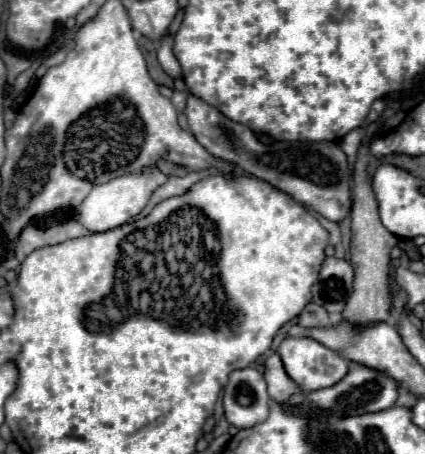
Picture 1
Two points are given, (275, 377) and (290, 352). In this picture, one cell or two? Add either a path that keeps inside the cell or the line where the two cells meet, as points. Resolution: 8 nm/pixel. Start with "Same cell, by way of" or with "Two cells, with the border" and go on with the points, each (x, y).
Two cells, with the border (277, 353), (281, 357), (282, 369), (285, 369), (286, 377), (289, 377), (290, 381), (293, 381), (294, 385), (297, 385), (301, 392)

